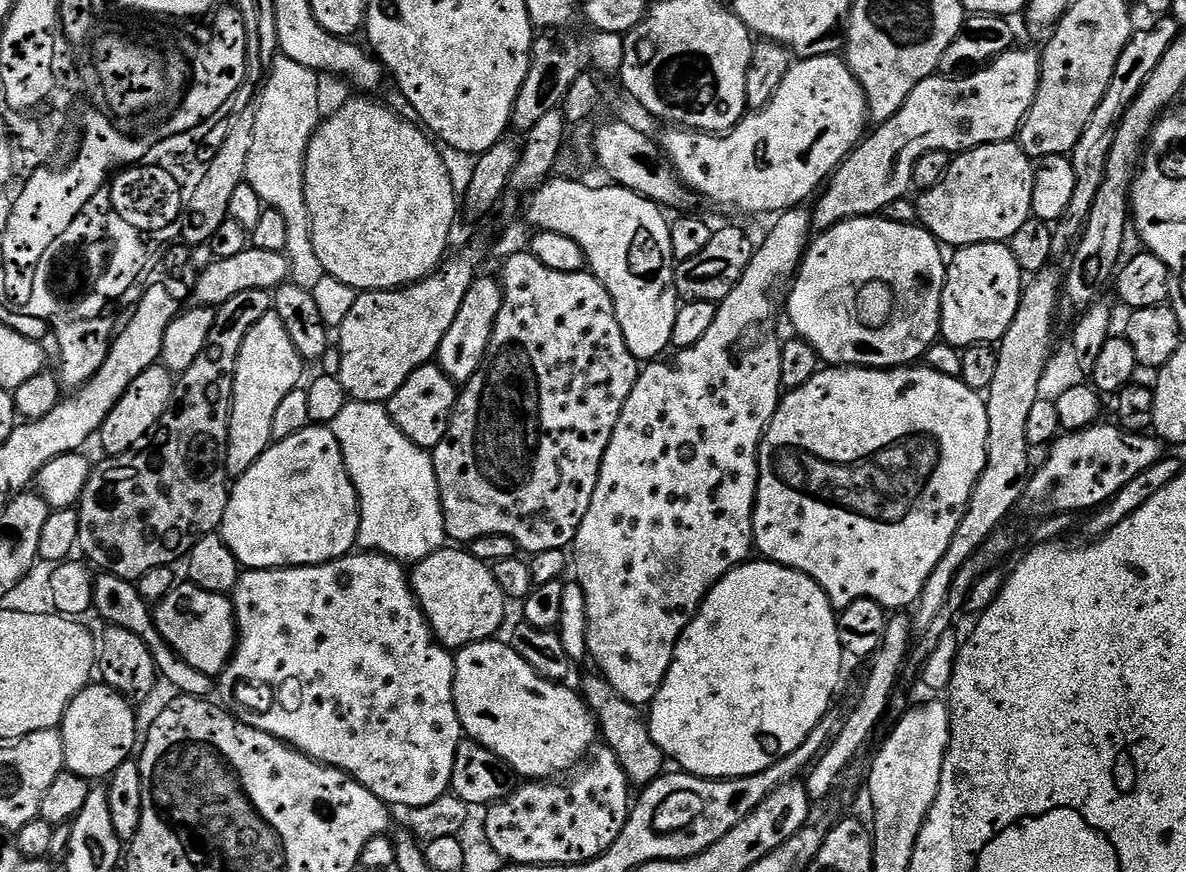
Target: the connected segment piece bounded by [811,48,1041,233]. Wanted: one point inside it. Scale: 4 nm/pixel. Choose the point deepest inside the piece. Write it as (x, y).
(942, 114)

